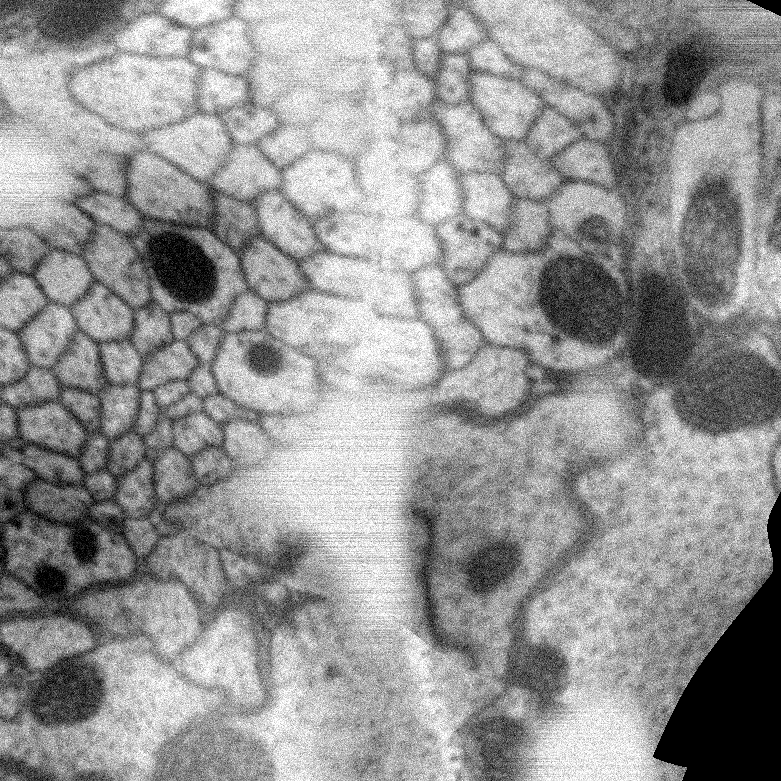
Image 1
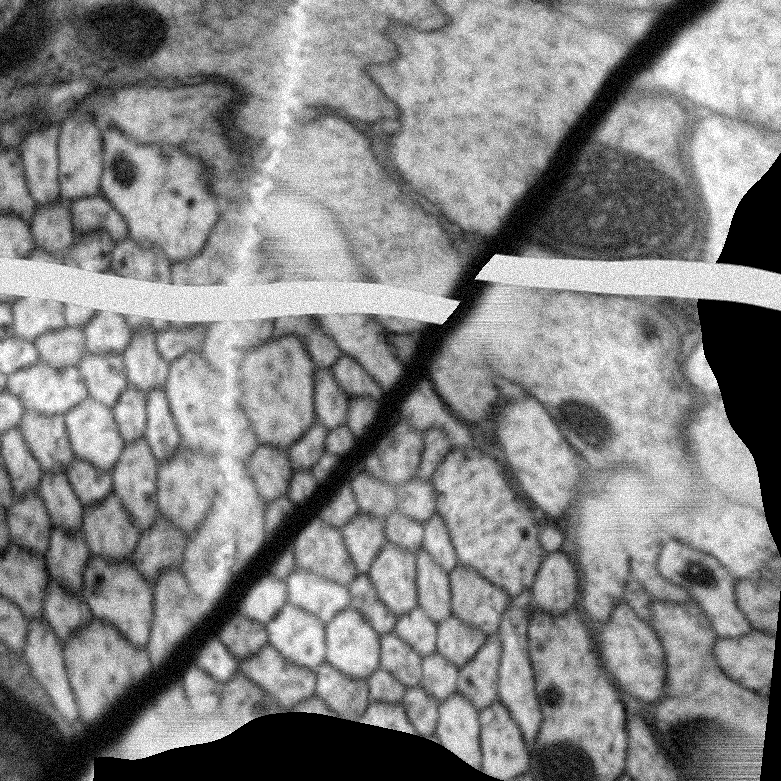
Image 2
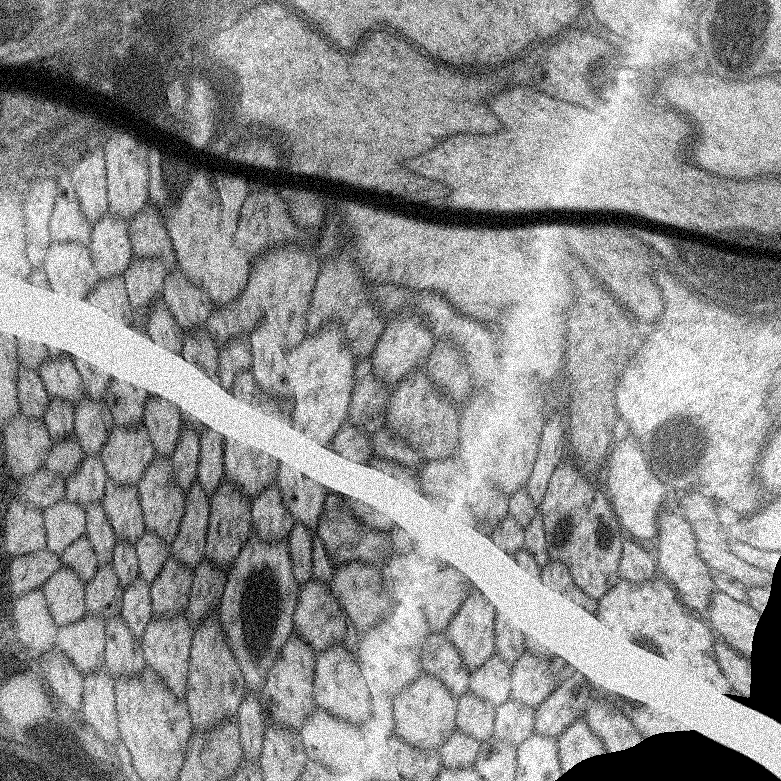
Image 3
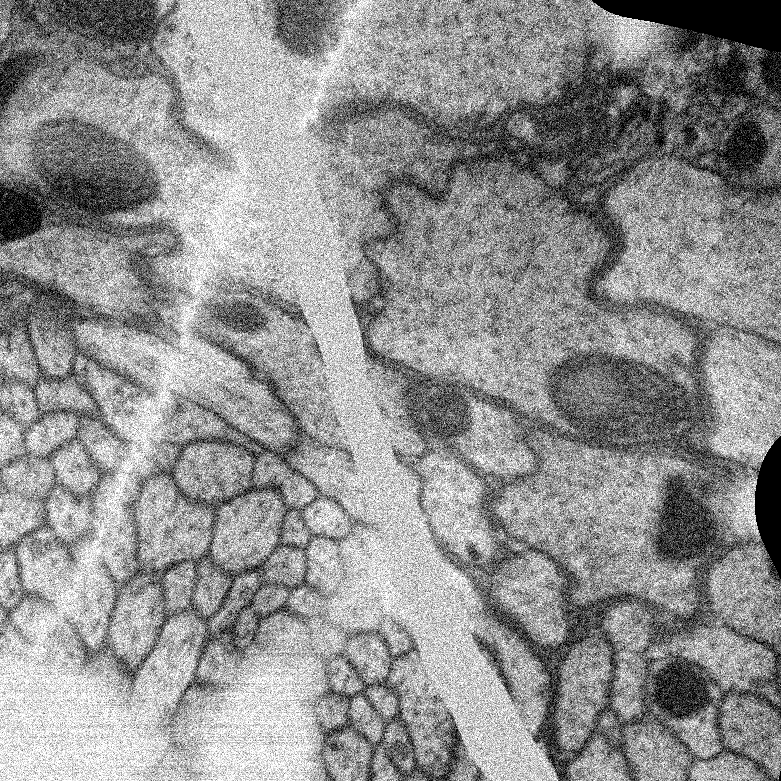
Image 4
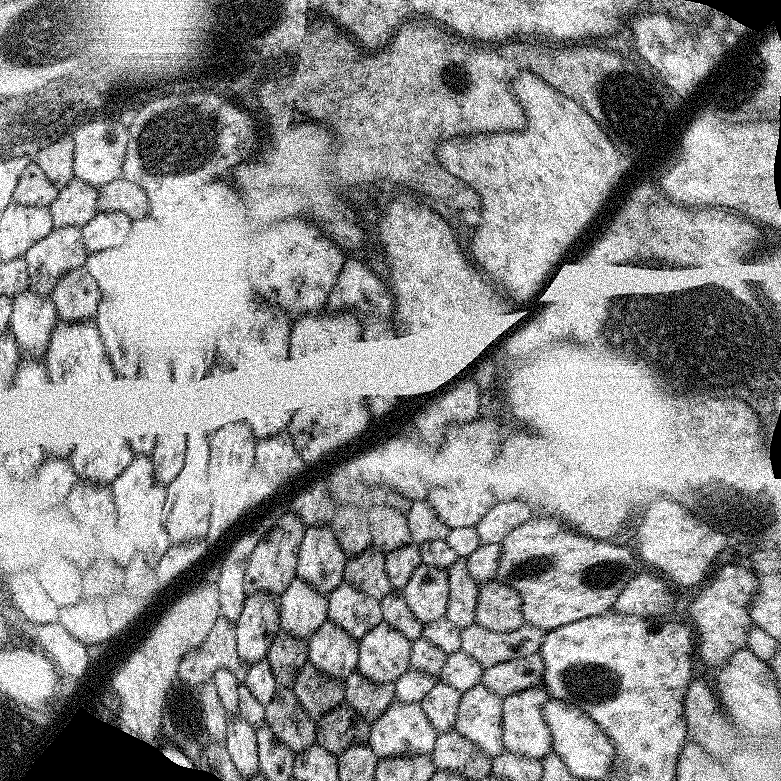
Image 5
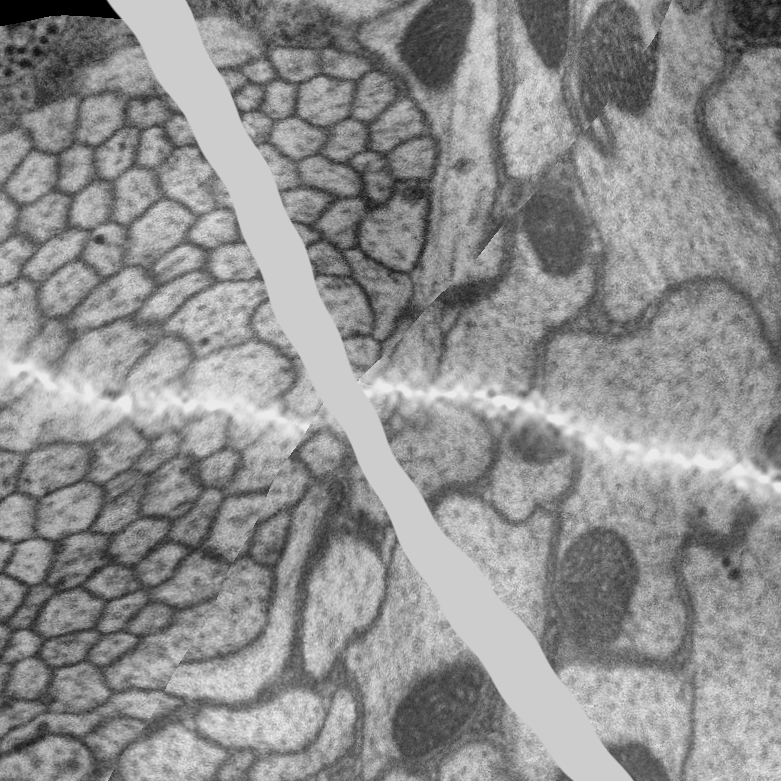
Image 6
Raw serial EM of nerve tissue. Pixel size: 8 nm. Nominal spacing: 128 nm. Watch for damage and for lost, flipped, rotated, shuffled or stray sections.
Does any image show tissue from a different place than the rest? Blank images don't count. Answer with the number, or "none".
none

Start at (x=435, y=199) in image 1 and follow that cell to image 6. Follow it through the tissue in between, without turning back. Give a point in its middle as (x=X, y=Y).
(x=300, y=206)

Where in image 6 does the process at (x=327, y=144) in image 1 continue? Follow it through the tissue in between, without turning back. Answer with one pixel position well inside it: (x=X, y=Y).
(x=135, y=192)

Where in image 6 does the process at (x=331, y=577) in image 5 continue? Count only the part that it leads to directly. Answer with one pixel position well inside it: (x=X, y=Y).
(x=71, y=510)

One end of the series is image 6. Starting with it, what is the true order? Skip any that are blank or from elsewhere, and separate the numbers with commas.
6, 4, 2, 3, 5, 1

